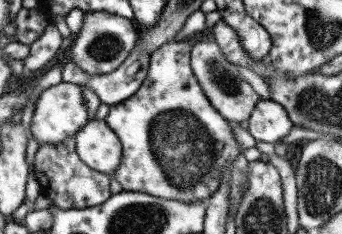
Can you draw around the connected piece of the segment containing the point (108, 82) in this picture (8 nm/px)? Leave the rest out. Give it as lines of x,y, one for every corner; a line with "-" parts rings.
131,51
125,61
114,71
100,75
87,75
74,63
65,62
61,67
61,82
85,86
90,89
100,103
116,105
133,95
146,78
149,54

